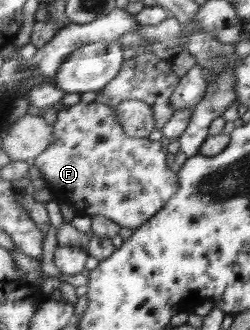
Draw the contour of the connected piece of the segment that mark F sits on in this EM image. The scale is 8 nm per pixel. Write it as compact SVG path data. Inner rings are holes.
M80 101L57 111L53 125L55 139L32 164L59 202L74 207L76 216L107 217L134 231L155 217L177 191L179 175L165 162L167 148L148 137L129 137L115 107Z

